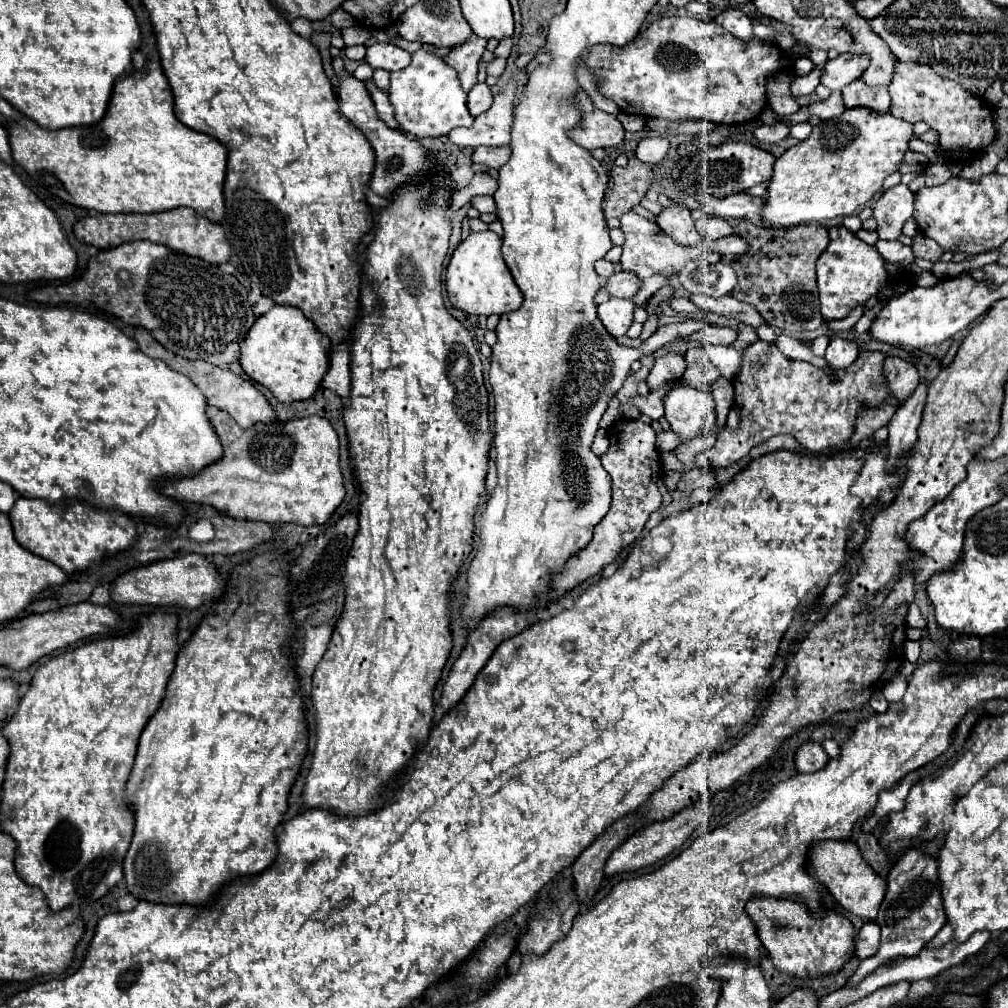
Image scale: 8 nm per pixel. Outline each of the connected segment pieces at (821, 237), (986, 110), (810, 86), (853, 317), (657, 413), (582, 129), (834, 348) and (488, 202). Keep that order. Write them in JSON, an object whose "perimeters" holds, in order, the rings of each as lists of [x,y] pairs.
{"perimeters":[[[[749,220],[735,224],[735,234],[747,240],[749,250],[741,256],[727,258],[727,264],[735,268],[739,286],[733,296],[739,302],[747,302],[765,318],[765,322],[783,332],[807,332],[817,330],[825,318],[819,312],[819,292],[815,262],[829,244],[825,226],[799,224],[787,230],[757,228]]],[[[897,62],[895,80],[889,84],[891,114],[905,122],[927,122],[939,132],[941,150],[955,154],[955,150],[985,150],[995,140],[995,122],[991,108],[977,96],[971,96],[953,80],[939,76],[933,68],[919,68],[919,64]]],[[[823,66],[815,68],[811,74],[807,76],[801,76],[801,78],[795,78],[793,84],[791,84],[791,96],[793,98],[799,98],[799,96],[809,96],[815,92],[815,88],[819,86],[819,72],[821,72]]],[[[863,306],[855,308],[847,318],[841,318],[841,320],[827,320],[827,328],[829,328],[829,330],[833,330],[833,332],[851,330],[851,328],[857,324],[857,320],[861,318],[861,314],[863,314]]],[[[681,380],[681,382],[671,382],[671,384],[667,384],[665,388],[657,390],[657,392],[651,392],[647,398],[635,396],[633,404],[641,410],[641,414],[647,414],[647,416],[651,416],[653,420],[659,420],[659,418],[663,416],[663,396],[665,396],[667,390],[669,390],[671,386],[675,386],[675,384],[685,384],[685,382],[683,382],[683,380]]],[[[597,108],[585,110],[581,122],[573,130],[569,130],[569,138],[585,150],[615,148],[623,140],[623,134],[625,130],[613,114]]],[[[833,336],[825,354],[825,362],[831,368],[843,370],[843,368],[849,368],[857,360],[857,356],[859,356],[859,344],[855,340]]],[[[475,196],[475,198],[471,200],[471,206],[477,208],[479,212],[491,212],[491,214],[497,214],[493,196]]]]}

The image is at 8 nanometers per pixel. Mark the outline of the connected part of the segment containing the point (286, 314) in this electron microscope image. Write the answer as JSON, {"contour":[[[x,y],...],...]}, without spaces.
{"contour":[[[273,306],[265,316],[257,318],[241,344],[239,364],[243,372],[263,384],[279,402],[307,400],[319,388],[329,370],[331,340],[321,334],[311,320],[291,306]]]}

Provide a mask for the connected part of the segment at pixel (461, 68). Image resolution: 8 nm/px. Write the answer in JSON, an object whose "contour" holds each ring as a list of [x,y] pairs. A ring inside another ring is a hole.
{"contour":[[[471,36],[471,40],[467,40],[463,46],[451,48],[451,52],[443,58],[451,68],[457,70],[461,88],[465,92],[469,92],[477,82],[477,66],[479,66],[481,54],[485,52],[485,44],[487,40],[479,36]]]}

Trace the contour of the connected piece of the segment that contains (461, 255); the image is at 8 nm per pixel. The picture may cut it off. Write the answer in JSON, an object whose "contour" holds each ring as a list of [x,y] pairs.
{"contour":[[[491,230],[469,234],[467,240],[463,240],[455,248],[445,272],[445,290],[453,308],[475,316],[491,316],[491,314],[501,316],[517,310],[523,302],[521,290],[517,288],[503,260],[501,238]]]}

